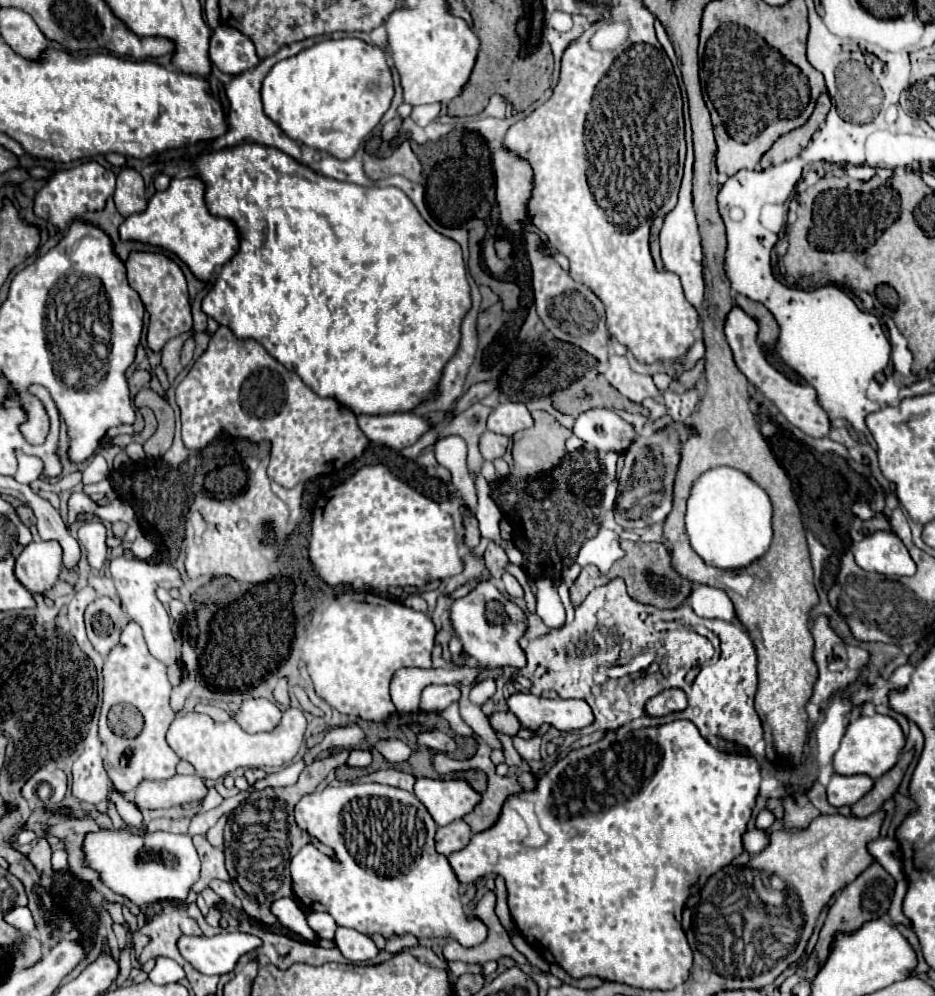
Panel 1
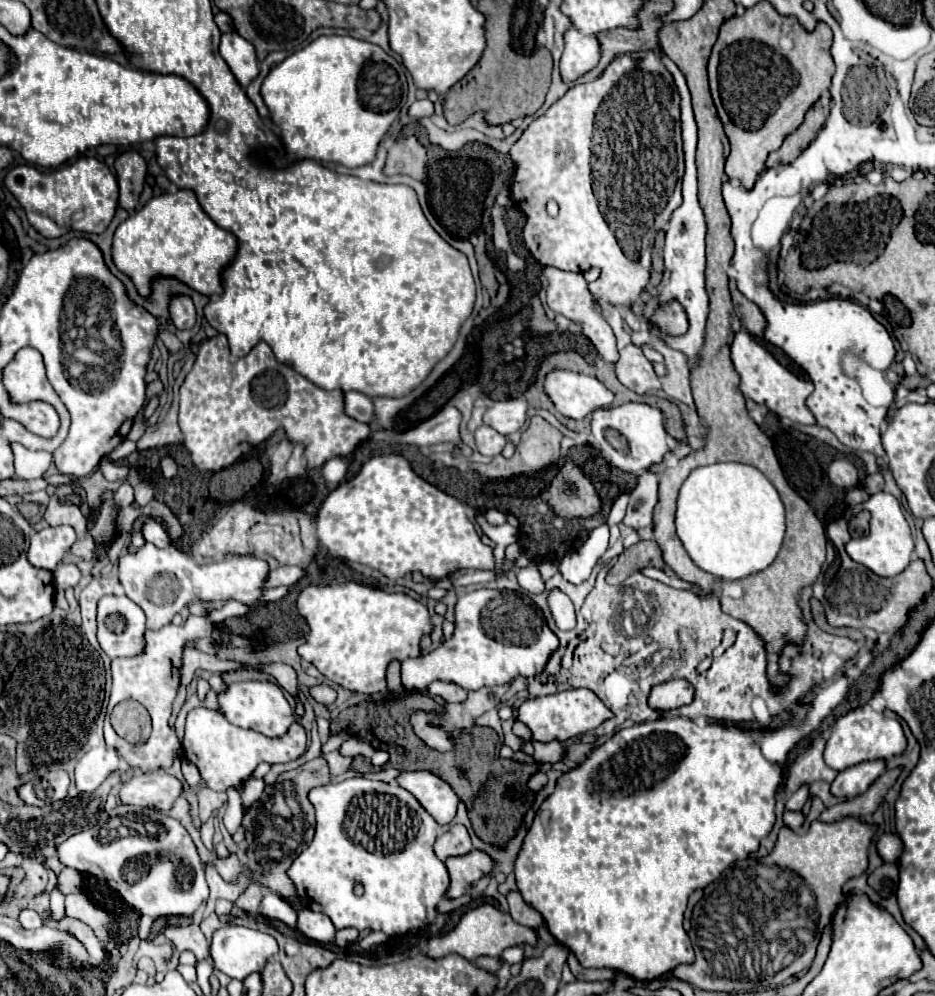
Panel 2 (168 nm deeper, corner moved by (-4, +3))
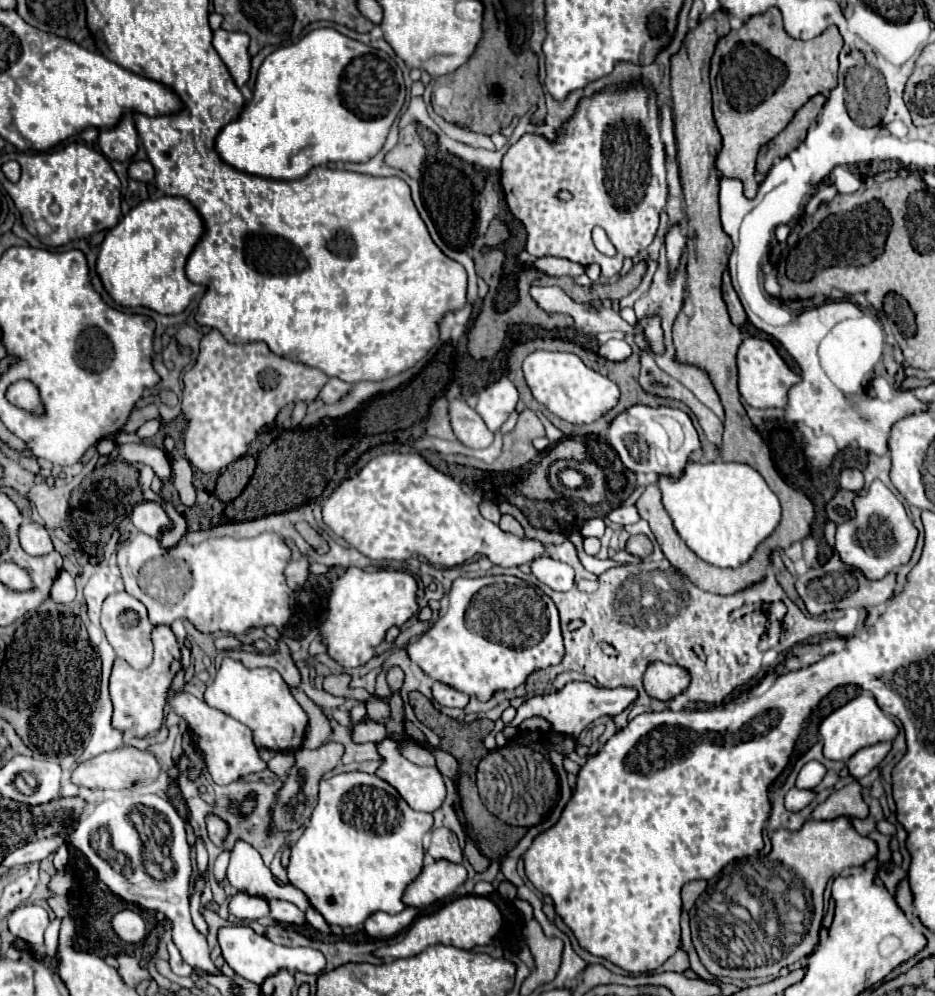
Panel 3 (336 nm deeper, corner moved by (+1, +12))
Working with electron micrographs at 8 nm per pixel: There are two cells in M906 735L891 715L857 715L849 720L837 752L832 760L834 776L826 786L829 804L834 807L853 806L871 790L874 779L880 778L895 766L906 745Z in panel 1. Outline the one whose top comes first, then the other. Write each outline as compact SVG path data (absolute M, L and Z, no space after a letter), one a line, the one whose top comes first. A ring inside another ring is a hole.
M873 714L873 716L857 715L849 720L837 752L832 760L833 771L836 774L852 776L853 774L867 774L871 779L880 778L895 766L903 748L906 745L906 735L901 726L891 715Z
M834 773L826 786L826 798L834 807L853 806L871 790L873 784L874 779L867 774L844 776Z

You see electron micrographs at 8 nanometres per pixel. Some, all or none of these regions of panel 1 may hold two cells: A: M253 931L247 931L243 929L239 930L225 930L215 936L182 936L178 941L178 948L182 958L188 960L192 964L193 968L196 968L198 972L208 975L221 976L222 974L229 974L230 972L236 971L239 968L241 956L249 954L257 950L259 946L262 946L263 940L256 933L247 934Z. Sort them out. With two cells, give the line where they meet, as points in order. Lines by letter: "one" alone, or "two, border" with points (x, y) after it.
A: one

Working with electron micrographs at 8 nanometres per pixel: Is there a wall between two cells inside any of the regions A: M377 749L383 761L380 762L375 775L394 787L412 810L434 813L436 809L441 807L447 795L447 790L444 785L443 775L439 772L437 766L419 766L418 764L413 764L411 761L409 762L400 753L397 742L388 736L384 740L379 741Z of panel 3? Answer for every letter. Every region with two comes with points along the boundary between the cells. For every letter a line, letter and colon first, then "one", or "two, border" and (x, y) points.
A: one

